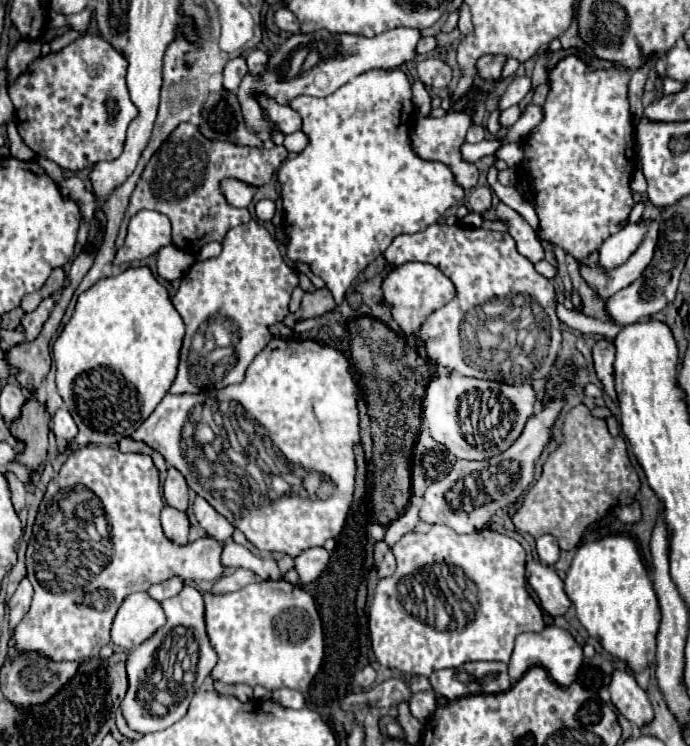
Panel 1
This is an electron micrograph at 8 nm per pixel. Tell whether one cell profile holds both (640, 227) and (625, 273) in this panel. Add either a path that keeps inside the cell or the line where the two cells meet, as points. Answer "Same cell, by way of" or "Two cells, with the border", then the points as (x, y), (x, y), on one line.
Two cells, with the border (597, 261), (600, 266), (607, 269), (623, 264), (640, 246), (647, 230), (647, 223)

